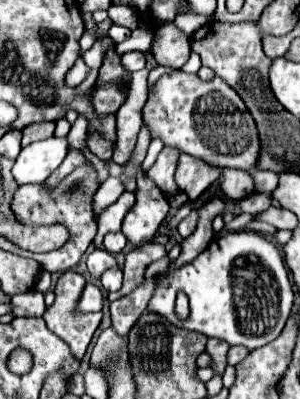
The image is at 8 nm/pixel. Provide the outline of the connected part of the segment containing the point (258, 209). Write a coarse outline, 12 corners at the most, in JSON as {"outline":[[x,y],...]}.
{"outline":[[256,193],[240,201],[244,213],[256,215],[270,207],[268,193]]}

